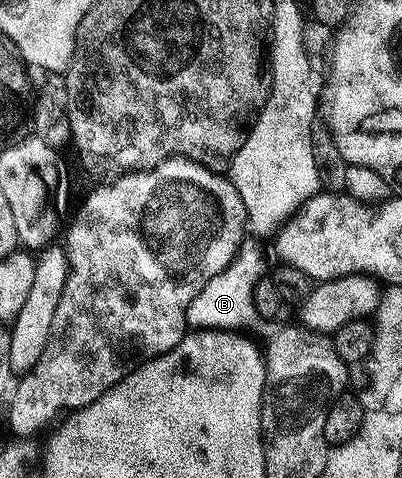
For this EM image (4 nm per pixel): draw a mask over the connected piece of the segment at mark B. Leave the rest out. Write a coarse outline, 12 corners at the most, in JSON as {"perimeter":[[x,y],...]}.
{"perimeter":[[242,248],[185,312],[197,331],[263,325],[253,291],[265,261]]}

